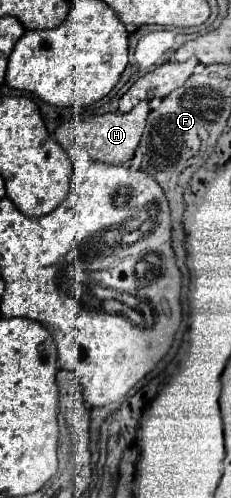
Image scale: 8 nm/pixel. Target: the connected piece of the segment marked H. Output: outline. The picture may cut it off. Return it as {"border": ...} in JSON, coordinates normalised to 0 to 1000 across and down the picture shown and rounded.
{"border":[[[606,203],[571,223],[554,227],[459,227],[381,235],[359,243],[312,241],[273,247],[238,263],[238,277],[294,307],[299,319],[329,335],[329,315],[381,309],[407,323],[459,323],[459,327],[545,327],[580,315],[580,303],[597,295],[606,271],[623,263],[623,247],[641,235],[641,203]]]}

